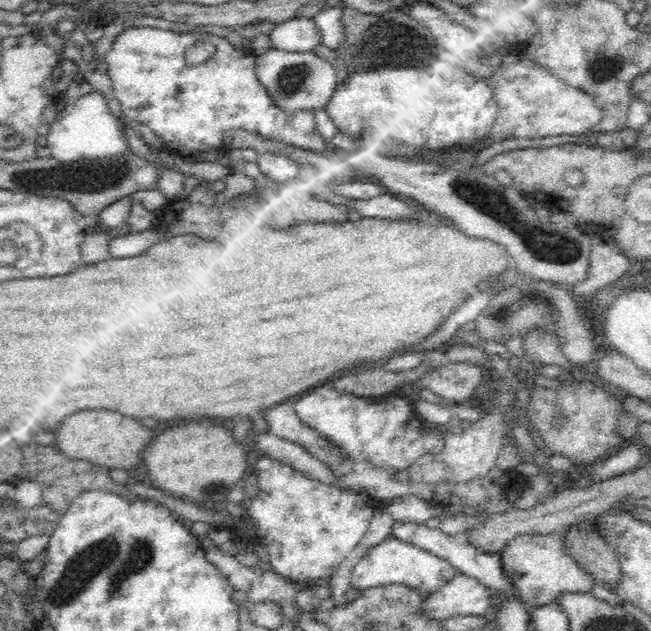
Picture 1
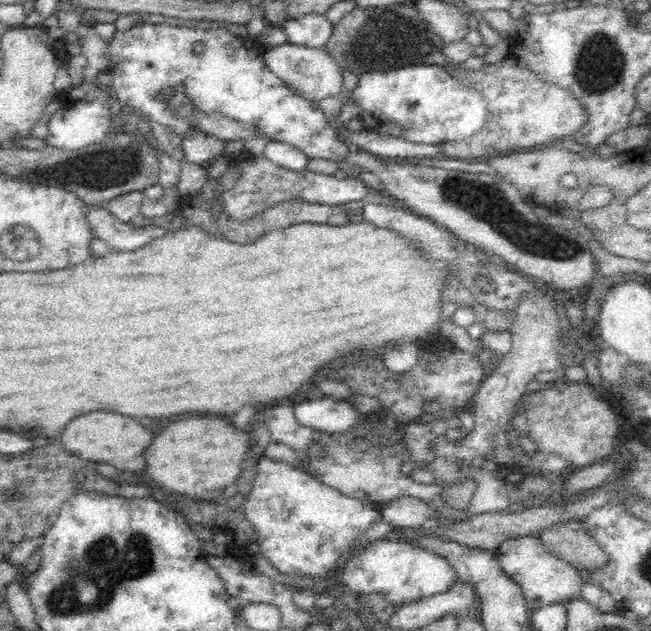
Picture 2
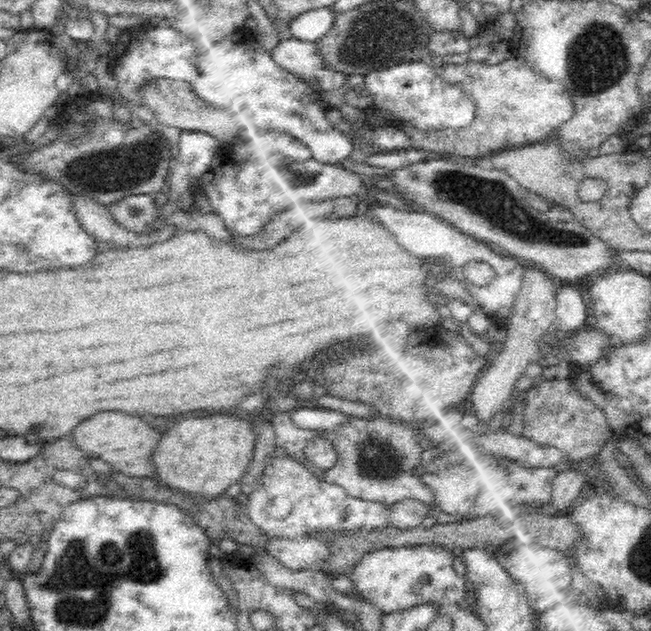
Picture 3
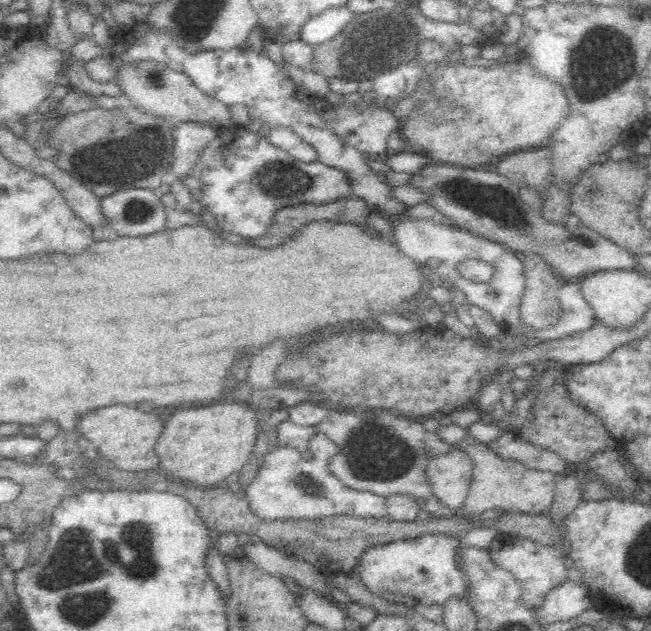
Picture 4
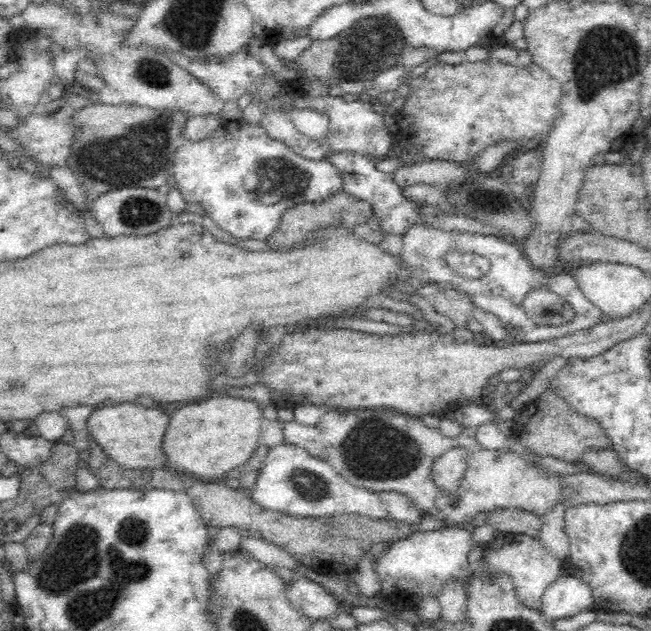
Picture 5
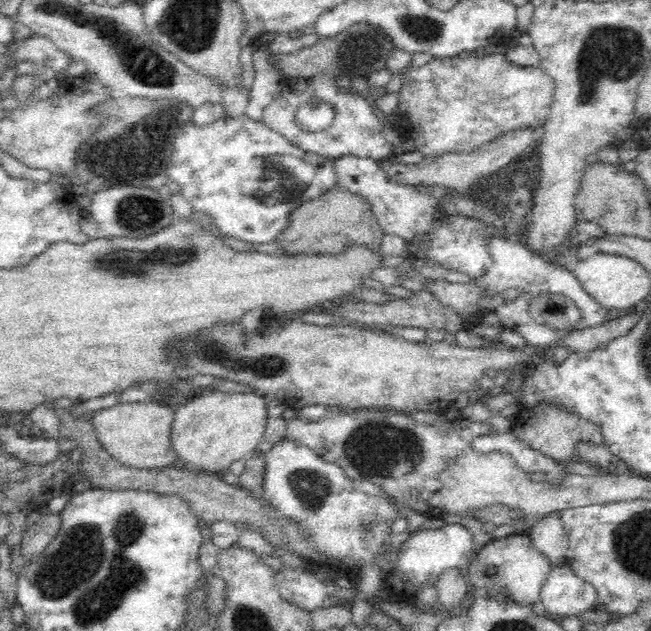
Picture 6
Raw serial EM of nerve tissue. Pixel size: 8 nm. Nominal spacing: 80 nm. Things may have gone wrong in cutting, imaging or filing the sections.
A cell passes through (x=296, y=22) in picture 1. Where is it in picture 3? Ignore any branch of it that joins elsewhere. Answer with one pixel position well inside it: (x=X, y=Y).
(x=310, y=26)

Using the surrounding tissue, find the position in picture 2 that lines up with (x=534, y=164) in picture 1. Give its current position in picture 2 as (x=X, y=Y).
(x=530, y=168)

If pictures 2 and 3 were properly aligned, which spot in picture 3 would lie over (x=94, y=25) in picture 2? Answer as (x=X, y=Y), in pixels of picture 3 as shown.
(x=97, y=30)

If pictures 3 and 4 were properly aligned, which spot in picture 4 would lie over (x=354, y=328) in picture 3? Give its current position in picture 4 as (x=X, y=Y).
(x=350, y=324)

